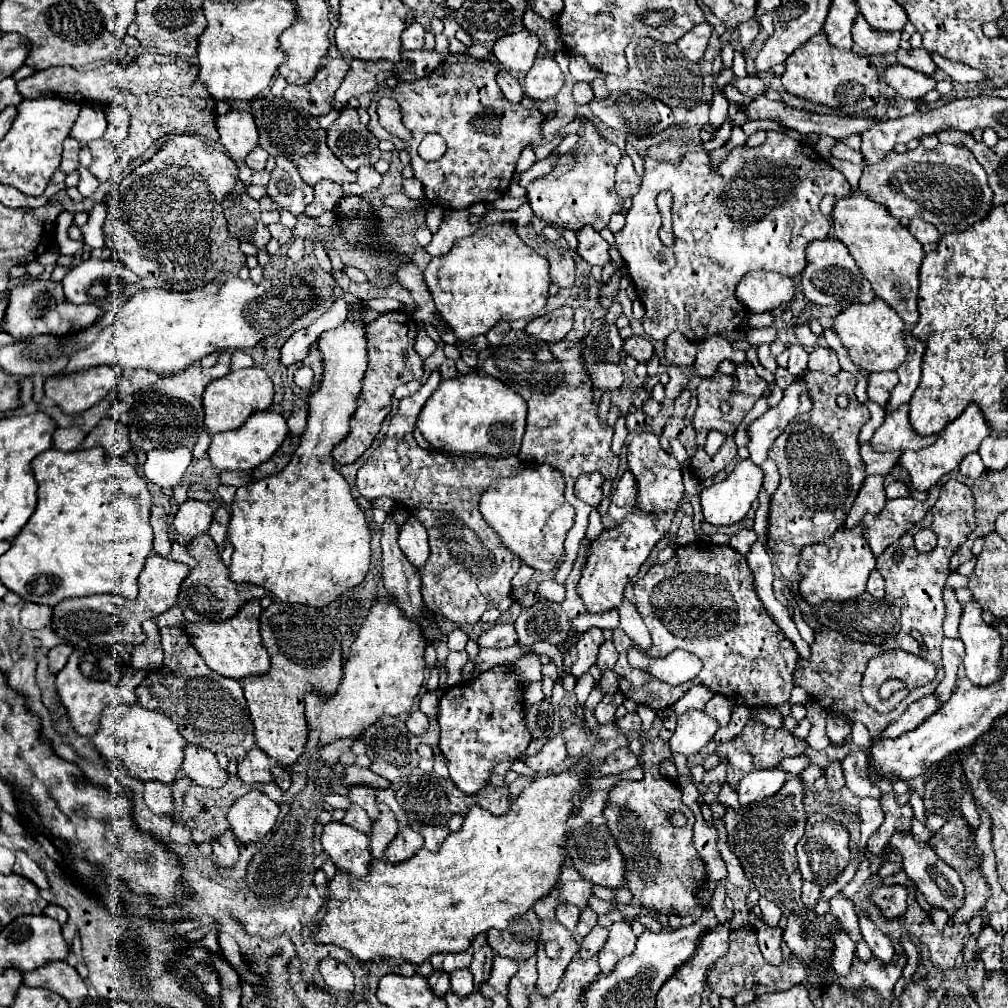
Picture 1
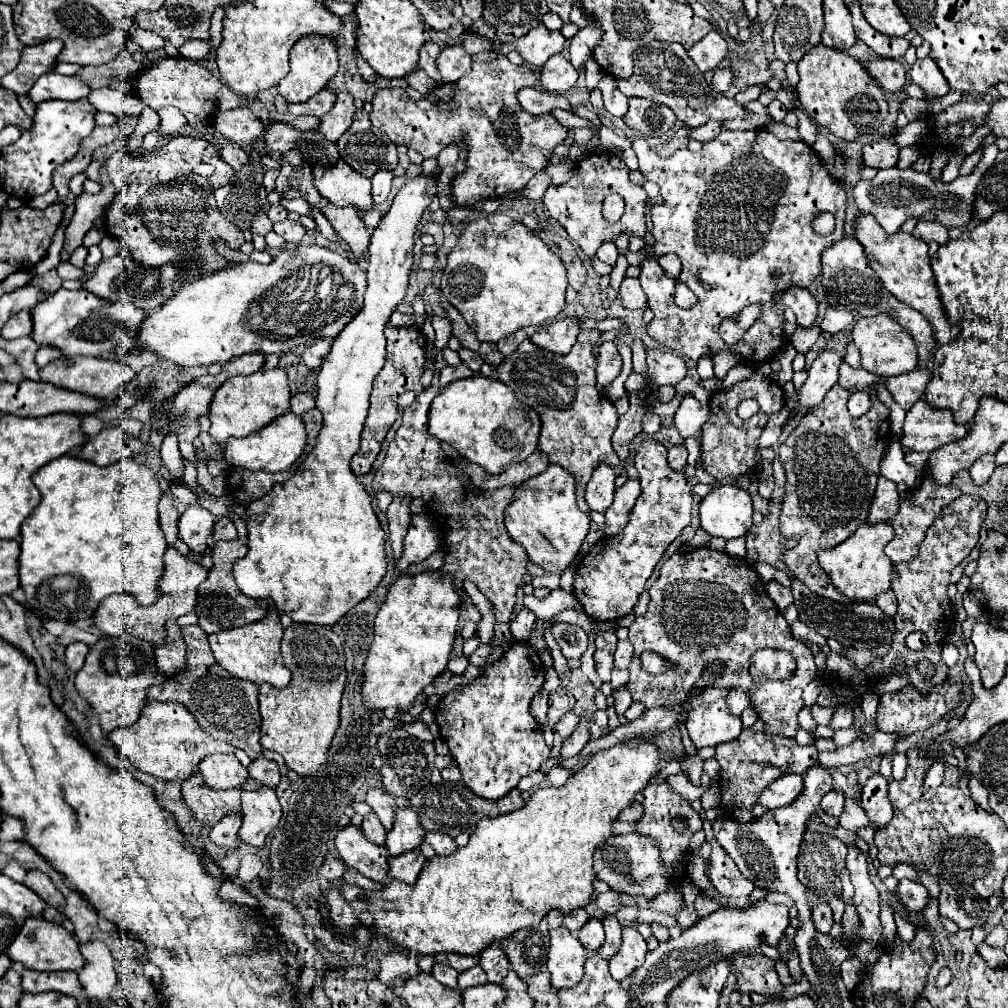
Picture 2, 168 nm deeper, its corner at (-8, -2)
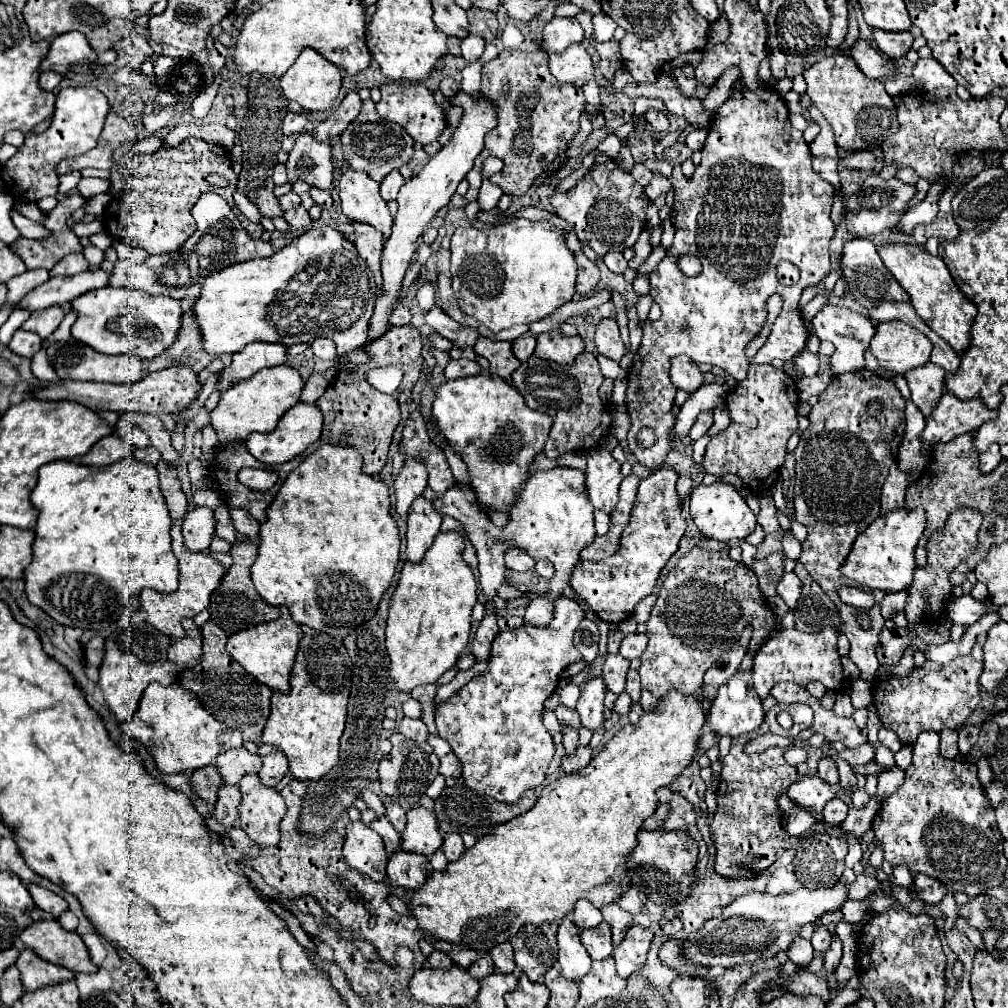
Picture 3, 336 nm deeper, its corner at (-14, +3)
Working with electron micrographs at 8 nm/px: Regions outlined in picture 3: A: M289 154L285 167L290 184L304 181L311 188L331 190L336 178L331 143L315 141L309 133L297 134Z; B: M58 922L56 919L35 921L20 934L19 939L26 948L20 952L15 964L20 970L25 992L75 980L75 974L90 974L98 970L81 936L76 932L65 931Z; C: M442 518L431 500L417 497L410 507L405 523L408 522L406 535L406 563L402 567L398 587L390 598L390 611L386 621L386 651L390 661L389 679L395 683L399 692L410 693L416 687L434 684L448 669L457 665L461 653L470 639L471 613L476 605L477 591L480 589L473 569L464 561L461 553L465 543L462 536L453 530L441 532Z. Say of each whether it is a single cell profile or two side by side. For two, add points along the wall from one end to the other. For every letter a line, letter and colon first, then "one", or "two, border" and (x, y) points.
A: one
B: two, border (26, 948), (30, 948), (38, 956), (49, 962), (66, 966), (75, 973)
C: two, border (441, 532), (433, 539), (418, 562), (407, 560)

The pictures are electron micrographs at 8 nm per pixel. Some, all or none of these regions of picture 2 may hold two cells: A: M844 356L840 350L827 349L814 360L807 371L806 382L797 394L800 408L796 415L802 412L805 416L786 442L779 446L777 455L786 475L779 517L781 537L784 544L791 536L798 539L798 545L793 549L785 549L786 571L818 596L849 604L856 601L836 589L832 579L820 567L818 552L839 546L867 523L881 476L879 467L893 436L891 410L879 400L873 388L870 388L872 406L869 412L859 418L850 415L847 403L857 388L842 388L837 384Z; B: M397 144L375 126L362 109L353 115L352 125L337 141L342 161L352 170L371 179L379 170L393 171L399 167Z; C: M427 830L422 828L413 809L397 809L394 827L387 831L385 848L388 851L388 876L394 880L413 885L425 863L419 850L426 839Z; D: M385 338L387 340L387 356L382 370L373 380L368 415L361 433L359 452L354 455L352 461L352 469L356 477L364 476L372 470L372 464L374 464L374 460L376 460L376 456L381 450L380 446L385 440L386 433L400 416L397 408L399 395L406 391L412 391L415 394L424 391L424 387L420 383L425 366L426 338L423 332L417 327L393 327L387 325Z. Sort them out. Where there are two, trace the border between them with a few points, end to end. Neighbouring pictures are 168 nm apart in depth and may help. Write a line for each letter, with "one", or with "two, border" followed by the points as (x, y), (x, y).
A: two, border (836, 382), (825, 393), (823, 399), (809, 412), (804, 414)
B: one
C: two, border (418, 849), (411, 849), (389, 857)
D: one

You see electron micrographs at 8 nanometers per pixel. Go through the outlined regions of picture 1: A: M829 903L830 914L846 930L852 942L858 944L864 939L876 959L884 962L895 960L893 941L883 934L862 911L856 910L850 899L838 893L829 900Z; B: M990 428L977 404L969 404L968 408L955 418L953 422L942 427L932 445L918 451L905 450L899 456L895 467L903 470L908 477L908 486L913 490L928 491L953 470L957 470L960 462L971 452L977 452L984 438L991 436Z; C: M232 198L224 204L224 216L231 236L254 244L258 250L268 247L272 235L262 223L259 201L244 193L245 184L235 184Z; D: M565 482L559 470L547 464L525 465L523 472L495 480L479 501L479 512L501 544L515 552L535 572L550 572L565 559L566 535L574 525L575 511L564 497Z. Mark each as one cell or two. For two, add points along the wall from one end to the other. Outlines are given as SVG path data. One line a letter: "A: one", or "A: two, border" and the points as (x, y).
A: two, border (856, 910), (860, 935), (863, 938)
B: one
C: one
D: one

